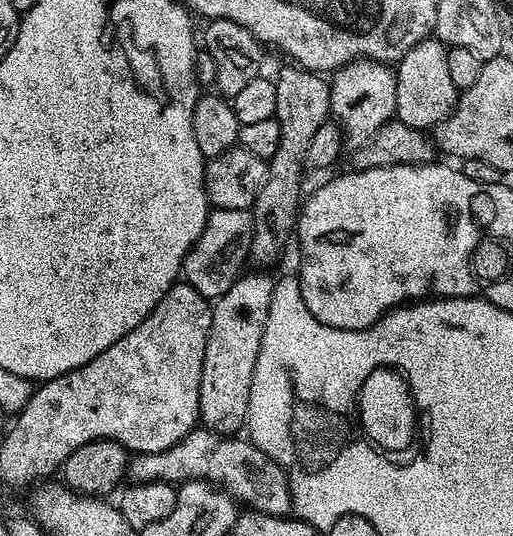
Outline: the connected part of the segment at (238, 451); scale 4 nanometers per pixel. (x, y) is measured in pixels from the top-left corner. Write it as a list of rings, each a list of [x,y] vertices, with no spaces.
[[[196,426],[184,439],[176,442],[176,446],[163,452],[137,453],[128,465],[128,476],[136,484],[163,480],[165,484],[175,486],[181,486],[187,480],[209,480],[247,509],[269,516],[289,517],[292,512],[290,478],[277,462],[268,458],[268,454],[251,444],[249,439],[219,436],[205,426]]]

